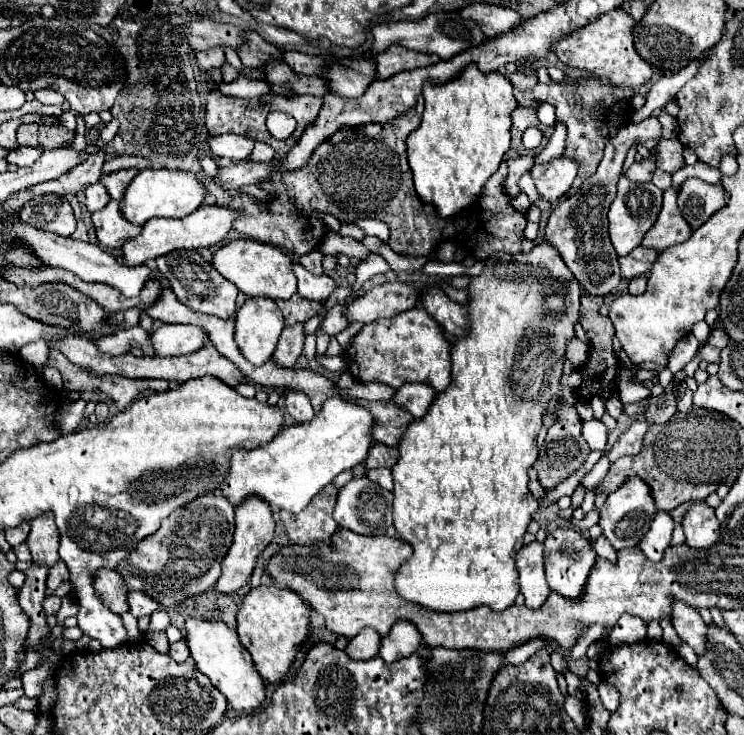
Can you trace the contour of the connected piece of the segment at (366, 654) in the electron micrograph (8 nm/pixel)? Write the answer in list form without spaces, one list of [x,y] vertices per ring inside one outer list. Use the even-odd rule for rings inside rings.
[[[362,629],[354,639],[350,639],[344,651],[356,661],[366,661],[378,655],[378,641],[380,637],[374,633],[374,629]]]

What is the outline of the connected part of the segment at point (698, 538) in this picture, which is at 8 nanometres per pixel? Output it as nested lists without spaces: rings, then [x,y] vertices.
[[[696,501],[682,519],[682,529],[686,535],[686,545],[690,547],[710,547],[720,537],[720,523],[714,509],[704,501]]]

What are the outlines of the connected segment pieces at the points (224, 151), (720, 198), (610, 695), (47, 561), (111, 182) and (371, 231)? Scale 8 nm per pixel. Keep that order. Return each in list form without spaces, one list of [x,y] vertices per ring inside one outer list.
[[[220,135],[220,137],[208,137],[208,145],[216,157],[226,157],[232,161],[242,161],[246,155],[252,153],[254,141],[238,135]]]
[[[686,179],[678,193],[678,207],[692,229],[698,229],[718,209],[728,203],[728,193],[722,185],[712,185],[702,179]]]
[[[600,683],[598,685],[598,693],[600,693],[600,701],[602,701],[602,705],[610,711],[610,713],[614,713],[616,709],[618,709],[618,703],[620,703],[620,693],[616,691],[616,687],[612,687],[610,683]]]
[[[42,513],[34,521],[30,521],[32,531],[26,539],[32,561],[38,565],[52,567],[60,557],[58,557],[58,527],[54,525],[54,515],[52,513]]]
[[[120,169],[116,173],[102,175],[102,183],[112,199],[122,199],[122,193],[126,185],[132,181],[132,177],[138,173],[138,169]]]
[[[360,219],[360,221],[356,221],[356,225],[360,227],[360,229],[364,229],[364,233],[366,235],[372,235],[372,237],[378,237],[380,241],[388,241],[388,237],[390,237],[390,229],[388,229],[388,225],[384,223],[384,221],[376,221],[376,219]]]

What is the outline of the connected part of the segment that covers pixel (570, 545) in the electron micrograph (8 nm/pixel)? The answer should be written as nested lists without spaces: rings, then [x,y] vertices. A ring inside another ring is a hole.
[[[556,527],[554,531],[550,531],[544,541],[546,579],[548,579],[550,589],[570,601],[580,599],[584,595],[586,581],[588,581],[588,575],[596,563],[596,557],[598,555],[596,555],[590,539],[582,531],[576,531],[572,527]]]

